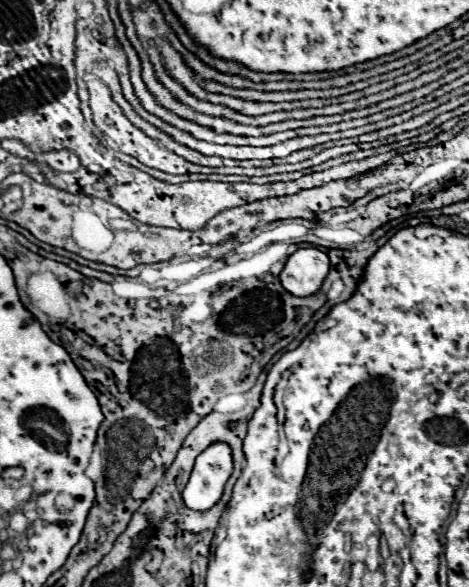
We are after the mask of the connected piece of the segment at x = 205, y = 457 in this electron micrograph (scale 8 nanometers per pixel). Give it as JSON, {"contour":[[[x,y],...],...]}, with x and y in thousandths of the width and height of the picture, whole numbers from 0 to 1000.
{"contour":[[[478,753],[448,756],[422,780],[409,801],[409,811],[388,838],[392,859],[409,869],[452,865],[473,838],[478,825],[495,807],[495,767]]]}

